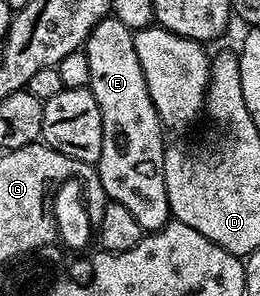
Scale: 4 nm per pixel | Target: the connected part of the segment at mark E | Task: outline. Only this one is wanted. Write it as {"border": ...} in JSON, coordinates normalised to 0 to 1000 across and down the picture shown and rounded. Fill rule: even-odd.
{"border":[[[400,57],[346,105],[315,176],[346,213],[346,267],[335,297],[350,301],[377,348],[377,375],[392,375],[392,524],[362,568],[385,595],[385,632],[415,679],[450,679],[531,740],[542,780],[596,780],[646,757],[646,662],[631,615],[631,507],[638,500],[638,439],[615,419],[615,392],[577,334],[577,307],[562,294],[562,253],[546,253],[546,213],[531,213],[531,172],[515,172],[512,101],[492,98],[450,57]]]}

